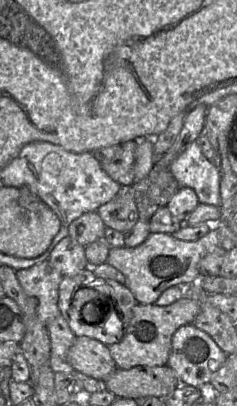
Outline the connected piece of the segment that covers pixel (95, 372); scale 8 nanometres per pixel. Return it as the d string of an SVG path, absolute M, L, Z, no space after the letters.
M76 337L67 354L67 363L75 371L106 381L117 369L109 347L89 337Z

